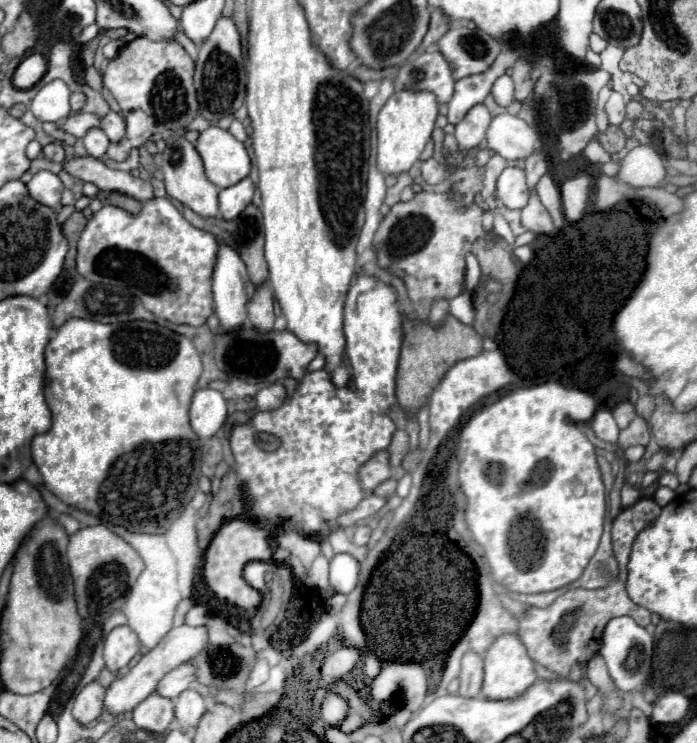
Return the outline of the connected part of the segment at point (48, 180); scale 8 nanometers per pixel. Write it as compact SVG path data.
M38 172L32 176L32 180L26 184L28 188L28 194L32 200L44 204L44 206L50 206L54 210L60 210L60 196L64 192L64 186L60 182L60 178L52 172Z

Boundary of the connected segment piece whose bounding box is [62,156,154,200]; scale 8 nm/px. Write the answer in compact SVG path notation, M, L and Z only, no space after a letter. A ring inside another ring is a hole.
M74 156L70 160L62 162L62 168L72 174L74 178L80 178L84 182L96 184L100 190L106 192L124 192L128 196L134 196L138 200L148 200L152 198L152 184L142 178L134 178L128 172L114 170L104 166L102 160L92 158L92 156Z

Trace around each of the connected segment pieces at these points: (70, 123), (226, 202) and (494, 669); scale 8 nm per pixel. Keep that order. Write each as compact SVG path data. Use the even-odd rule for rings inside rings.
M78 112L78 114L70 114L66 118L64 124L60 124L60 128L66 134L72 134L76 138L82 138L84 132L88 132L88 128L92 126L100 126L100 118L96 114L86 114L86 112Z
M250 178L240 180L238 184L220 190L220 214L224 220L234 220L240 212L252 202L254 184Z
M504 634L496 638L496 642L490 646L484 658L484 684L482 684L482 696L488 700L512 700L524 694L534 682L536 682L536 670L534 662L528 656L524 644L520 644L520 638L516 634Z

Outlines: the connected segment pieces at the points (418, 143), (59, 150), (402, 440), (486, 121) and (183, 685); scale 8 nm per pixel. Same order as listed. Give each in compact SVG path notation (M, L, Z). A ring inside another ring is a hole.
M400 90L388 98L388 102L380 110L378 122L376 122L376 132L378 132L376 166L384 174L384 184L386 184L386 176L410 174L411 178L411 173L415 173L415 164L420 160L422 150L432 136L436 116L438 116L438 104L436 104L436 96L432 96L432 92L404 92L404 90Z
M52 142L52 144L44 146L42 152L44 152L44 156L46 156L48 160L52 160L52 162L62 162L62 160L64 160L64 148L62 148L60 142Z
M396 430L392 444L388 446L390 452L390 464L398 466L402 462L402 458L408 454L408 434L404 430Z
M478 104L474 106L460 124L456 124L456 132L454 132L454 138L456 138L456 144L458 144L458 150L472 150L472 148L478 148L480 142L484 140L486 136L486 130L490 126L490 112L486 110L484 104Z
M184 662L160 680L156 692L168 698L176 698L180 692L190 688L194 682L196 682L196 666L192 662Z

